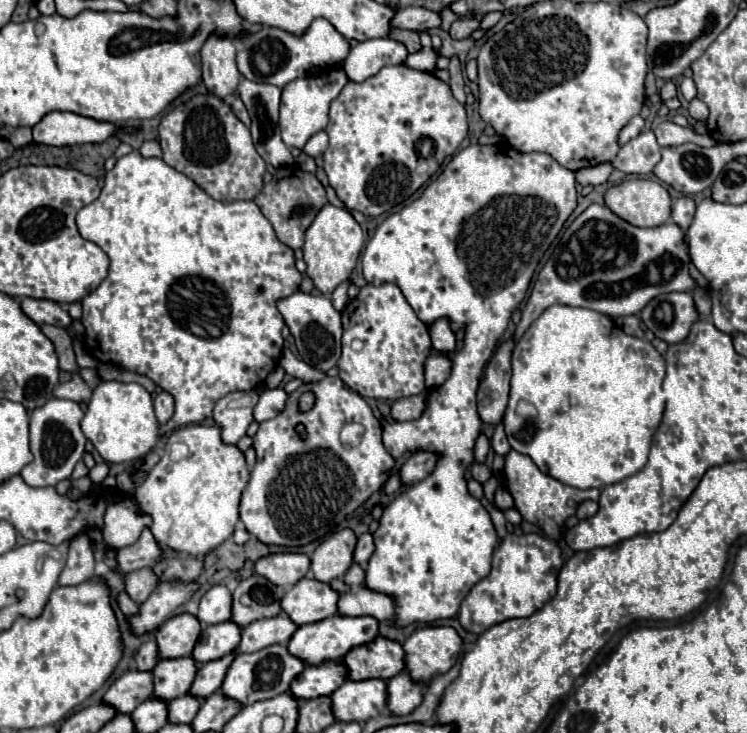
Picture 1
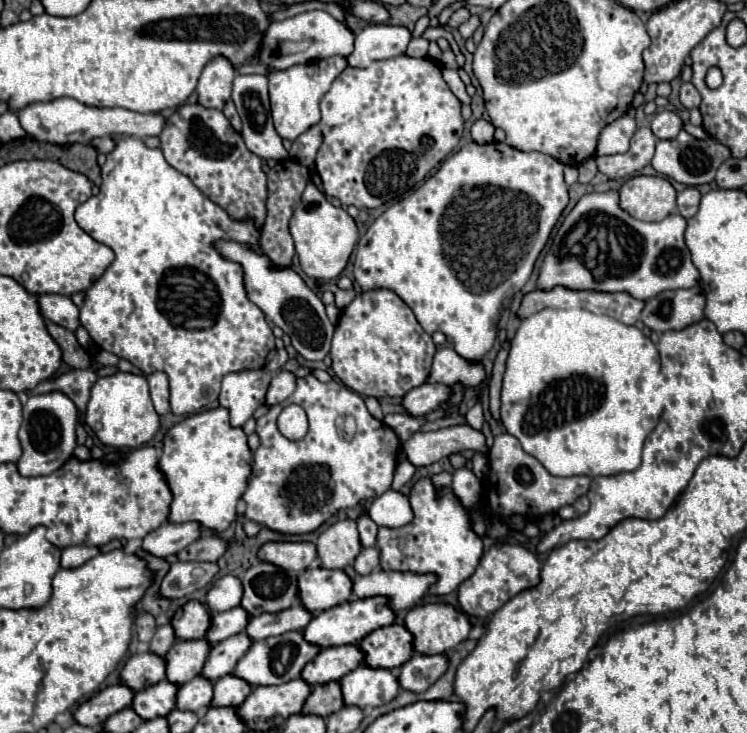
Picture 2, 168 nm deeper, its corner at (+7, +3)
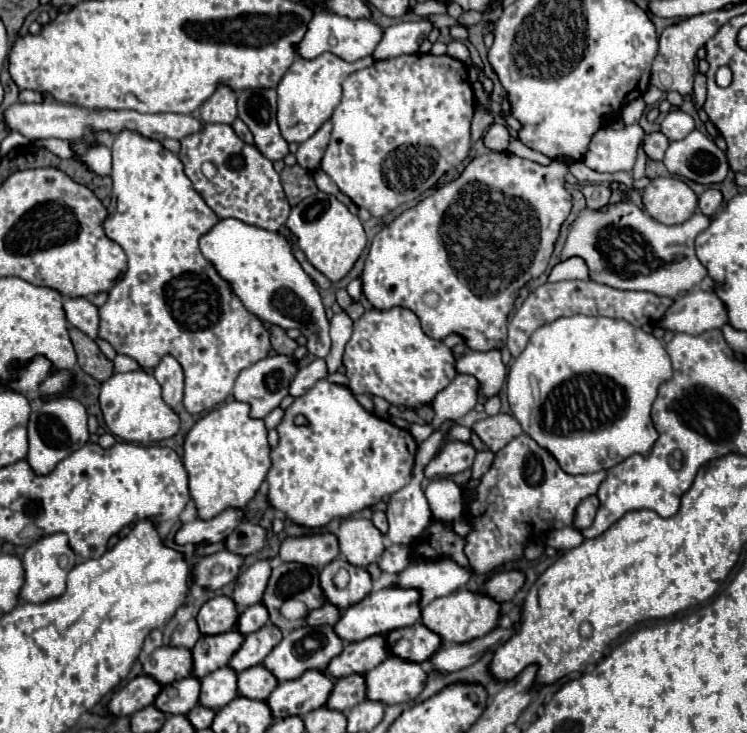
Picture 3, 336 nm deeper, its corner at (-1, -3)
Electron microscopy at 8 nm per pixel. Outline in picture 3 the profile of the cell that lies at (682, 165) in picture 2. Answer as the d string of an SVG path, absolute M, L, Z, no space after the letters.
M698 130L668 146L664 166L670 174L698 184L718 184L730 170L726 154Z

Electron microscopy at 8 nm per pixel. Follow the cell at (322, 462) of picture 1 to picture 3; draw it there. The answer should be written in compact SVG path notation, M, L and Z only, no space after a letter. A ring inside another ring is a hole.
M326 378L318 380L318 384L310 392L292 402L276 430L280 442L270 452L272 466L266 476L268 502L274 510L284 512L286 520L298 526L322 528L334 518L346 518L354 512L376 506L384 496L392 496L412 478L412 466L418 448L412 434L388 420L370 414L362 408L362 404L358 404L348 388L332 384ZM296 414L304 414L308 418L308 426L294 426L292 420L296 418Z

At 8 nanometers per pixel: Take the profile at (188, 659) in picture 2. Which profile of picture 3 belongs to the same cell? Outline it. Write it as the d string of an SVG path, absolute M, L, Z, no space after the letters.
M236 630L216 634L216 636L202 636L198 644L192 648L192 676L204 678L206 674L222 668L228 664L232 654L240 648L244 636Z

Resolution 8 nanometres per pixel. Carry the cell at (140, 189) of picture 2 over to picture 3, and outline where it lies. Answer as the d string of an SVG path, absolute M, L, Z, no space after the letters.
M120 132L114 140L114 146L112 146L112 190L110 194L110 206L107 207L107 216L104 220L104 232L106 236L116 242L118 246L122 246L122 250L126 252L128 256L128 270L126 274L114 284L114 288L108 292L108 300L104 302L104 306L98 310L100 312L100 328L98 328L98 336L106 342L110 342L114 346L114 350L118 354L124 354L124 356L130 356L134 358L142 368L156 368L160 364L160 360L170 354L174 356L182 370L184 370L184 408L190 412L190 414L200 414L200 412L206 412L210 408L216 408L218 404L222 404L230 392L232 392L232 386L234 386L234 380L236 376L240 374L240 370L248 368L250 364L256 364L258 360L262 360L262 356L268 356L272 352L270 348L270 332L264 328L262 320L254 314L250 314L244 304L238 300L238 296L232 292L232 286L222 280L222 276L218 276L216 268L202 256L200 252L200 246L198 246L198 240L210 232L210 228L214 228L214 224L218 224L218 216L216 212L202 200L202 196L194 190L192 182L186 178L184 170L182 170L182 162L178 160L176 154L172 154L170 150L164 150L160 142L156 140L150 140L150 138L144 138L136 132Z

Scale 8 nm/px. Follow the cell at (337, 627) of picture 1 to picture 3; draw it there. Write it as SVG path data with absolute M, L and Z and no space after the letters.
M382 588L378 592L370 592L362 602L346 608L338 620L338 624L334 624L334 632L338 632L338 636L344 642L358 642L370 636L378 636L378 634L388 634L396 628L404 628L404 626L412 626L416 622L420 622L420 606L418 606L418 590L414 588Z

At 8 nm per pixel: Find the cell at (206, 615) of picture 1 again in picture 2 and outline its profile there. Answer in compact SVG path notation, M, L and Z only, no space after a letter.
M222 576L216 580L208 592L206 606L212 612L226 612L234 606L238 606L242 600L242 582L236 576Z

